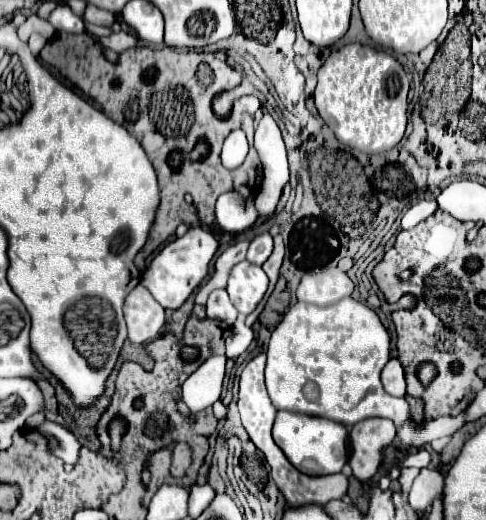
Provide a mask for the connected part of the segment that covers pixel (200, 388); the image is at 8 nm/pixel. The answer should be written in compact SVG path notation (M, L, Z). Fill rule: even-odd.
M224 355L211 356L183 383L181 399L193 413L203 411L220 400L226 362Z

